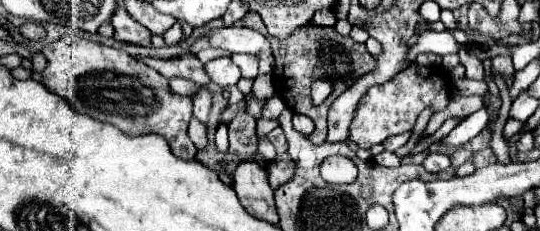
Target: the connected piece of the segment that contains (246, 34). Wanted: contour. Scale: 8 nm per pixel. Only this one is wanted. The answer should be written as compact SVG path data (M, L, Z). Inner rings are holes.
M232 25L208 31L208 41L212 47L222 47L230 53L254 53L260 59L260 73L270 73L274 67L274 59L270 53L268 39L248 27Z

